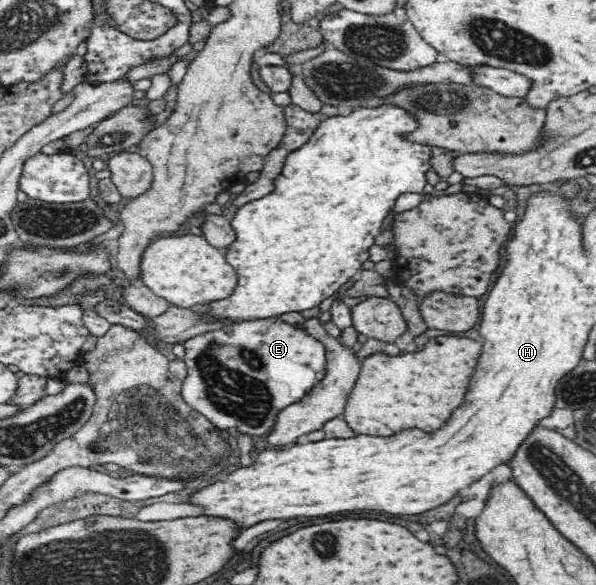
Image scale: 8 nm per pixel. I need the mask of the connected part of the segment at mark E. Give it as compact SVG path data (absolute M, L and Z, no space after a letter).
M279 317L229 323L185 342L184 361L188 370L182 380L181 397L197 412L207 417L219 430L236 428L251 436L269 434L283 407L299 402L325 376L325 345L303 327L289 324Z

